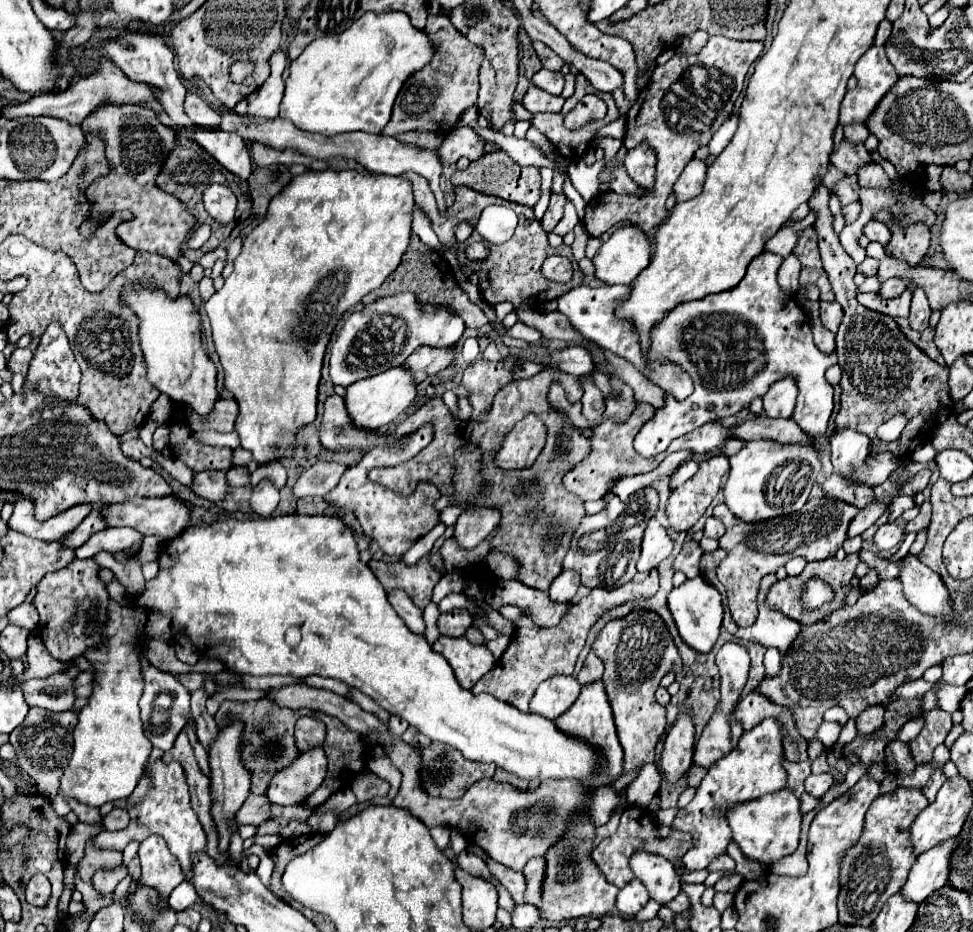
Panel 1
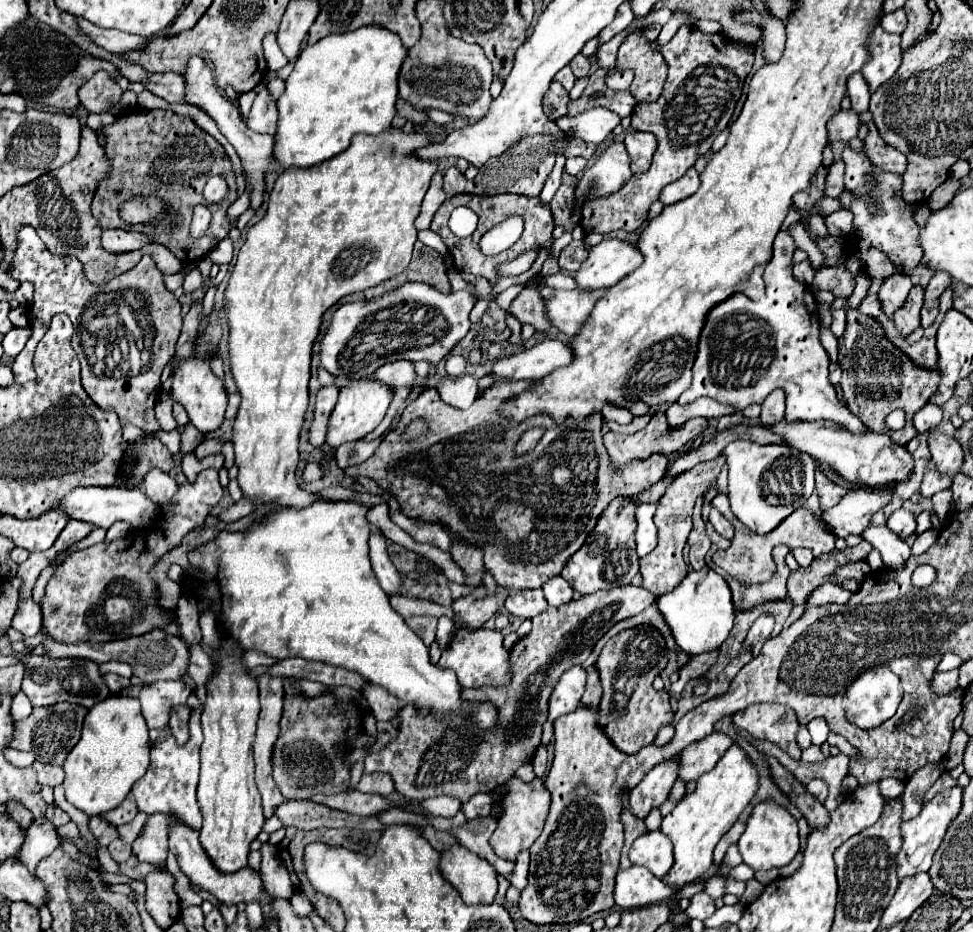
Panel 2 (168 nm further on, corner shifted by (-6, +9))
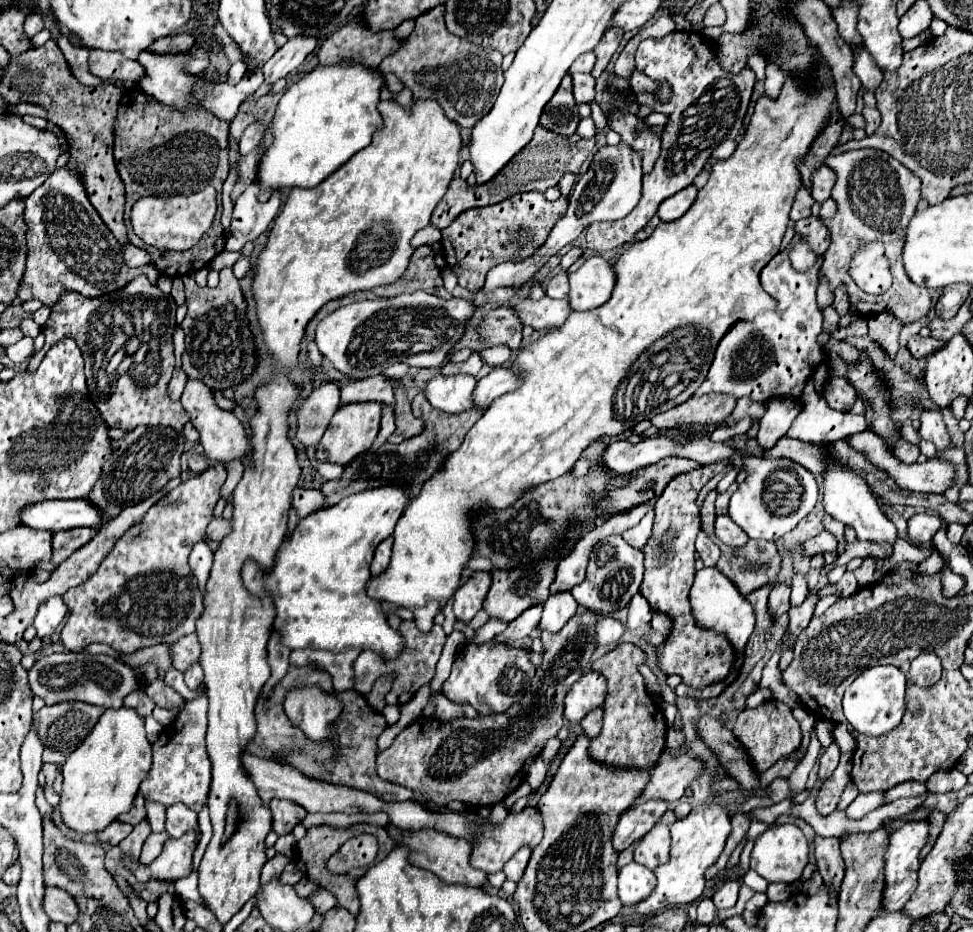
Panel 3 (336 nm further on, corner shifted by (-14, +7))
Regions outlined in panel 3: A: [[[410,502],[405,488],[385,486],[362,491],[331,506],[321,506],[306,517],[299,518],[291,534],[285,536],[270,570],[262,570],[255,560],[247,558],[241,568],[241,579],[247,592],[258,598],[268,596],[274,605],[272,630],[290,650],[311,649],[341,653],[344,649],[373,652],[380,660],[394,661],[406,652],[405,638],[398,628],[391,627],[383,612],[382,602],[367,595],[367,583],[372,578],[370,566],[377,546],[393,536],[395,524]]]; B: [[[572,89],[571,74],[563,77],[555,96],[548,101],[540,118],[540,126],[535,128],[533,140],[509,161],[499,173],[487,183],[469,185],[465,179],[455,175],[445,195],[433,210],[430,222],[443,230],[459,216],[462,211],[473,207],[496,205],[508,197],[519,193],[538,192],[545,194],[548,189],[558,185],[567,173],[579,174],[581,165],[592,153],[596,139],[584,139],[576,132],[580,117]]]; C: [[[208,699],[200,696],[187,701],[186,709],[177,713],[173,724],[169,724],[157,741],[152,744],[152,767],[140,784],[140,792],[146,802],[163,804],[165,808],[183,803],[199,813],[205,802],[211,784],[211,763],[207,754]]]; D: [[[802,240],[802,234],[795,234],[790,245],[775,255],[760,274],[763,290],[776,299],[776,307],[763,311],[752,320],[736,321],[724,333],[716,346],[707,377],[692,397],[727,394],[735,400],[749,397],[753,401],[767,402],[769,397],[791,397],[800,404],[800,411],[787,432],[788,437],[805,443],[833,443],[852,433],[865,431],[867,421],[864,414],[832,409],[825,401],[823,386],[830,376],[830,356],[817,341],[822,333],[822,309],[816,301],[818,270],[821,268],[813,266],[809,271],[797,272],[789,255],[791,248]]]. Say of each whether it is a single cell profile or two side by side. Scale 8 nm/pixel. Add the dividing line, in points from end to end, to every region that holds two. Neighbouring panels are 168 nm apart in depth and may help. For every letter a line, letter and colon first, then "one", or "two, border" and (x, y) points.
A: one
B: two, border (540, 126), (561, 134), (576, 132)
C: one
D: one

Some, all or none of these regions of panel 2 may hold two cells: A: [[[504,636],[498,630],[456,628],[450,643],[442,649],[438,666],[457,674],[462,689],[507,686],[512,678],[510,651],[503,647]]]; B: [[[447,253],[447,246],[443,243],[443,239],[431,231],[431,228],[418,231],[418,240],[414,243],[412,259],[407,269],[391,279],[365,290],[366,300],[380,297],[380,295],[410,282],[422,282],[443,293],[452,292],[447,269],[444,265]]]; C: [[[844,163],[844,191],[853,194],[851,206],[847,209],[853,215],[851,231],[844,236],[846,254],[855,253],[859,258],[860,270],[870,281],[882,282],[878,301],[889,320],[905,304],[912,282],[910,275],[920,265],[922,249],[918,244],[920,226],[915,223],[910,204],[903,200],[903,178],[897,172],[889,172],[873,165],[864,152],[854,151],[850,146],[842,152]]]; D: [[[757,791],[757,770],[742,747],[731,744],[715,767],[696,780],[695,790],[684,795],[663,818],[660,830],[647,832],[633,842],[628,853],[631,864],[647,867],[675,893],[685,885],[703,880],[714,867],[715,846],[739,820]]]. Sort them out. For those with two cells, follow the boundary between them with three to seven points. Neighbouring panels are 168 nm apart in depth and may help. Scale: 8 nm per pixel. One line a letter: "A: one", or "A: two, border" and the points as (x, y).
A: one
B: two, border (418, 240), (434, 249), (444, 258)
C: two, border (909, 276), (895, 273), (882, 282)
D: two, border (659, 830), (671, 841), (673, 846), (672, 864), (660, 880)

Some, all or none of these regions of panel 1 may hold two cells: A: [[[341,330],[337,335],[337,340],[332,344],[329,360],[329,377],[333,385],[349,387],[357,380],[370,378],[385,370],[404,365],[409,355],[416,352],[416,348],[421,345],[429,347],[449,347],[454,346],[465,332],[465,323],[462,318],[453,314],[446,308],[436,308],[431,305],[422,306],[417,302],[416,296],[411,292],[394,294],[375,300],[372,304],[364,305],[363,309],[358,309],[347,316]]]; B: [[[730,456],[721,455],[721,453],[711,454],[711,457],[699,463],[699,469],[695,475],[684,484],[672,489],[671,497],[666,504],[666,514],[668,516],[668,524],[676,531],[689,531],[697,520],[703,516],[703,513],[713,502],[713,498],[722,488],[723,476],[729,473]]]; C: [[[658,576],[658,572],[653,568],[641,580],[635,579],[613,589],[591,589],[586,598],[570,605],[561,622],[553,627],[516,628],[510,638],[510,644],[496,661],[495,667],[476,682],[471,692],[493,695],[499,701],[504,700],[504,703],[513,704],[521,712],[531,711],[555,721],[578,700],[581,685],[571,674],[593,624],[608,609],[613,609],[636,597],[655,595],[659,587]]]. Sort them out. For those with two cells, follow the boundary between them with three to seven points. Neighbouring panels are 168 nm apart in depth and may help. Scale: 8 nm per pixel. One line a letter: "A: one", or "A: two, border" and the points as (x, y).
A: one
B: one
C: two, border (570, 675), (558, 674), (545, 679), (530, 697), (528, 704), (530, 710)

